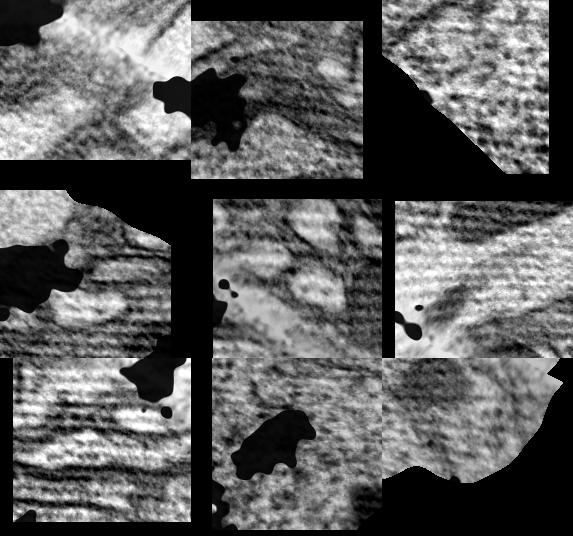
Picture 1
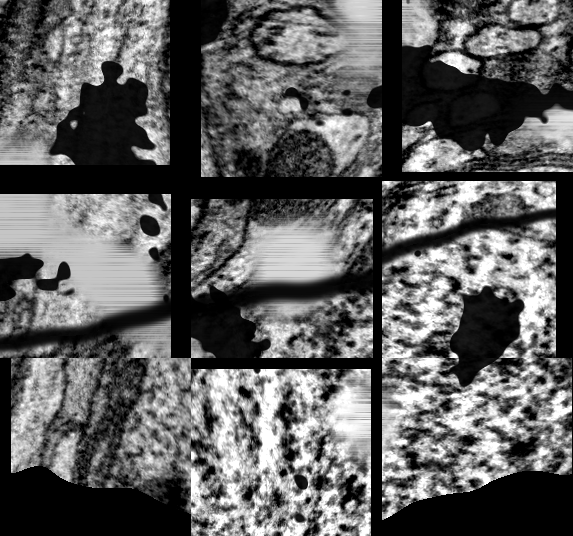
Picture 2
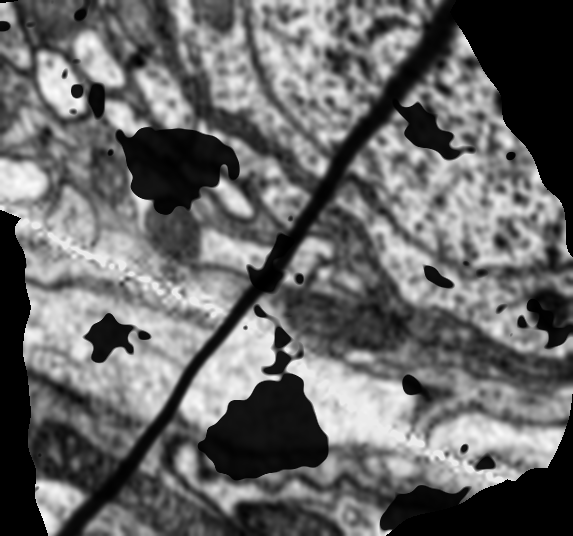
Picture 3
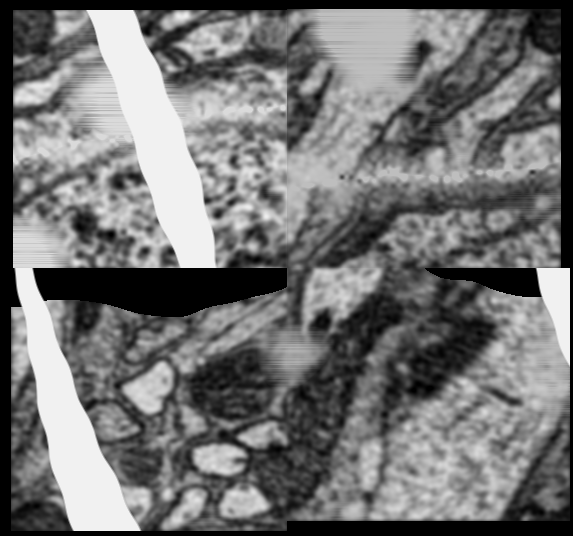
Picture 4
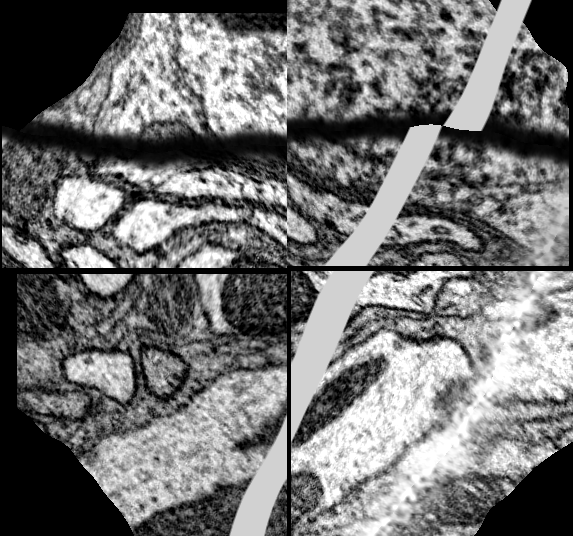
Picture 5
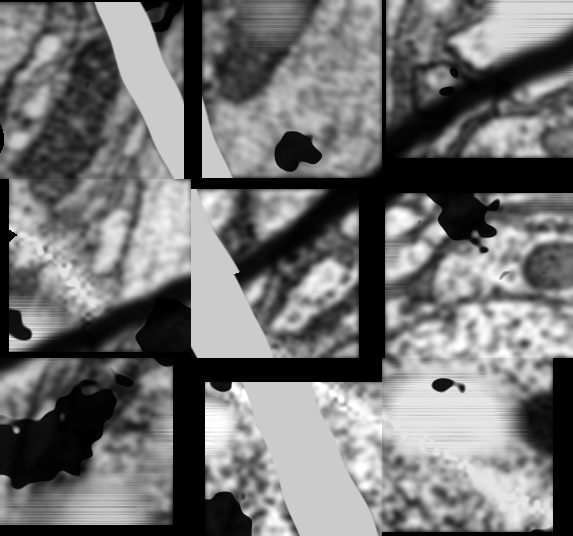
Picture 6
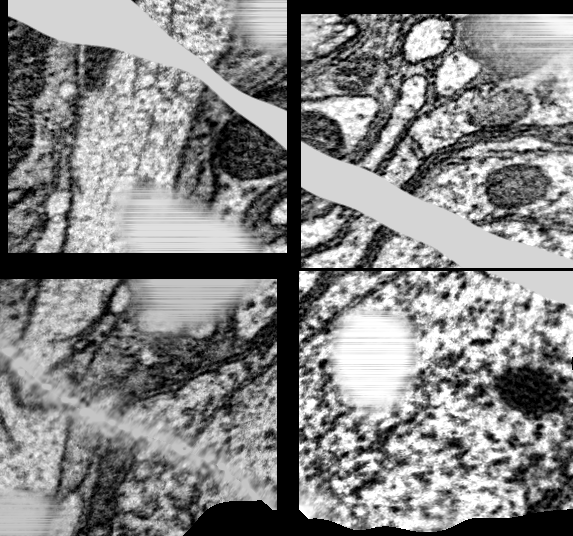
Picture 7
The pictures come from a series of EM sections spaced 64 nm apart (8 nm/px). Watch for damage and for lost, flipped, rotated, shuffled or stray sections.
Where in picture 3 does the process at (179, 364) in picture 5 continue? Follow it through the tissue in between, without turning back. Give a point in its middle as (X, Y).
(71, 204)

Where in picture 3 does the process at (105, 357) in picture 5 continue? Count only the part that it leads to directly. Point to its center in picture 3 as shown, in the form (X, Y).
(21, 180)

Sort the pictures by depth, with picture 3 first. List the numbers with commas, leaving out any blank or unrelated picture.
3, 2, 4, 7, 6, 1, 5

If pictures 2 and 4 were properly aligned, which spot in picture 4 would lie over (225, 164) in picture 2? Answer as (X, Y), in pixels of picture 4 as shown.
(514, 510)

